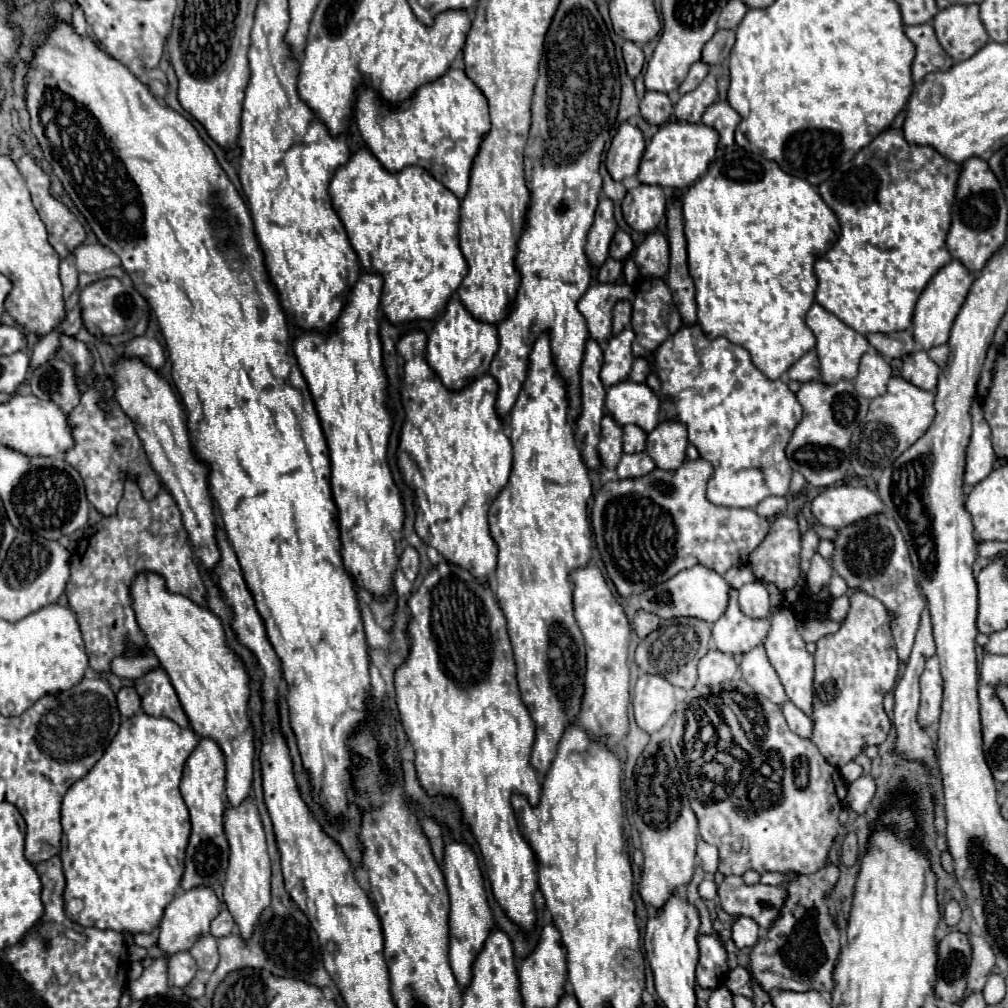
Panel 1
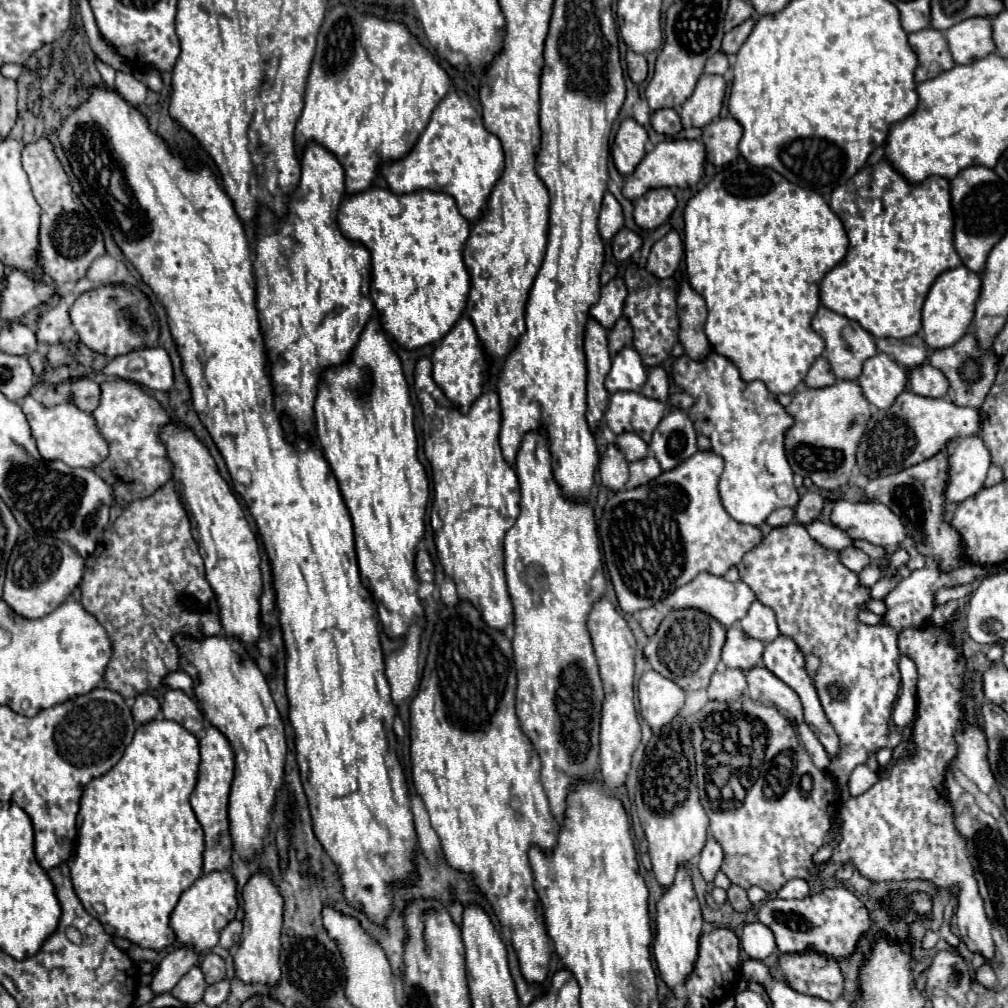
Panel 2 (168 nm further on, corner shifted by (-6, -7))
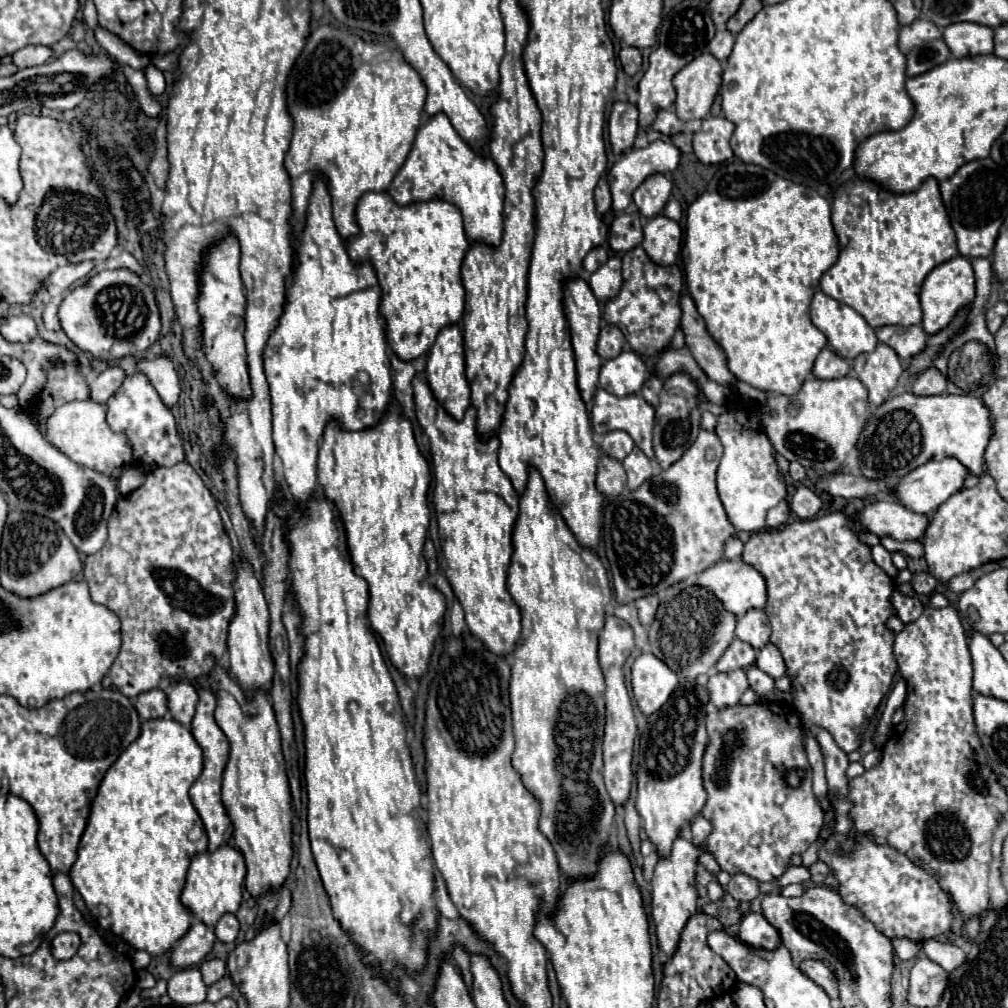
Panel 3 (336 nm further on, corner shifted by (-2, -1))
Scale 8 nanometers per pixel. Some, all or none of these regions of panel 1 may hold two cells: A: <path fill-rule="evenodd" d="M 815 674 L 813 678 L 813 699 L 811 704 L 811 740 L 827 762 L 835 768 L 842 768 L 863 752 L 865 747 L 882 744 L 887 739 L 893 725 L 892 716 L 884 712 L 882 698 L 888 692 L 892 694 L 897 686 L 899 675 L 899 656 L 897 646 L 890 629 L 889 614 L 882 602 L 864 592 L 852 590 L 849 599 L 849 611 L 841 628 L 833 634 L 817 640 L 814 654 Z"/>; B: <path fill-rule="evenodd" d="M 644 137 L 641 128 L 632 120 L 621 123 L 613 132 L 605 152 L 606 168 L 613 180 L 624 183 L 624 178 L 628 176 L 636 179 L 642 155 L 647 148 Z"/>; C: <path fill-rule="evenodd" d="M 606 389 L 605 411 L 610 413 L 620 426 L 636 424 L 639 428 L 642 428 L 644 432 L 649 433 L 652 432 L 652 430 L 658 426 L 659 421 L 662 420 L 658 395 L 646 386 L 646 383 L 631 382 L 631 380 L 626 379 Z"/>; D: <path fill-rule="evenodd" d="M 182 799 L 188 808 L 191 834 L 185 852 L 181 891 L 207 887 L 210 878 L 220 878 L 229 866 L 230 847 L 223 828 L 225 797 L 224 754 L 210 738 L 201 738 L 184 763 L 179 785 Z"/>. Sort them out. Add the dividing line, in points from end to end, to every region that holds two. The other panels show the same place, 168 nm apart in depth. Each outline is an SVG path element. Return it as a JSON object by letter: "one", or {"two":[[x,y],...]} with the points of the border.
{"A":"one","B":"one","C":"one","D":"one"}

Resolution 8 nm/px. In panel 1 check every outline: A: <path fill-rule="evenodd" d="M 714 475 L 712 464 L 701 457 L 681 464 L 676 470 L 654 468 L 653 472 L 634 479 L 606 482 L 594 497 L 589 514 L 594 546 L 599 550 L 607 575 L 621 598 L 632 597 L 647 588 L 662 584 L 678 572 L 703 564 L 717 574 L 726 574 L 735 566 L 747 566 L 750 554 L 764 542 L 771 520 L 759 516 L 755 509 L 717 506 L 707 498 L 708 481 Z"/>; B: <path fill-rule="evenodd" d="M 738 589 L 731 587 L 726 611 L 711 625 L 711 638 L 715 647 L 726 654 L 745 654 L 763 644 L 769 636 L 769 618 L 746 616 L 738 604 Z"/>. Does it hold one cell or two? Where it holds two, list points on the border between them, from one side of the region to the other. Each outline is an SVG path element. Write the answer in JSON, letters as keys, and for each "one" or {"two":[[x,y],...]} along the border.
{"A":"one","B":"one"}

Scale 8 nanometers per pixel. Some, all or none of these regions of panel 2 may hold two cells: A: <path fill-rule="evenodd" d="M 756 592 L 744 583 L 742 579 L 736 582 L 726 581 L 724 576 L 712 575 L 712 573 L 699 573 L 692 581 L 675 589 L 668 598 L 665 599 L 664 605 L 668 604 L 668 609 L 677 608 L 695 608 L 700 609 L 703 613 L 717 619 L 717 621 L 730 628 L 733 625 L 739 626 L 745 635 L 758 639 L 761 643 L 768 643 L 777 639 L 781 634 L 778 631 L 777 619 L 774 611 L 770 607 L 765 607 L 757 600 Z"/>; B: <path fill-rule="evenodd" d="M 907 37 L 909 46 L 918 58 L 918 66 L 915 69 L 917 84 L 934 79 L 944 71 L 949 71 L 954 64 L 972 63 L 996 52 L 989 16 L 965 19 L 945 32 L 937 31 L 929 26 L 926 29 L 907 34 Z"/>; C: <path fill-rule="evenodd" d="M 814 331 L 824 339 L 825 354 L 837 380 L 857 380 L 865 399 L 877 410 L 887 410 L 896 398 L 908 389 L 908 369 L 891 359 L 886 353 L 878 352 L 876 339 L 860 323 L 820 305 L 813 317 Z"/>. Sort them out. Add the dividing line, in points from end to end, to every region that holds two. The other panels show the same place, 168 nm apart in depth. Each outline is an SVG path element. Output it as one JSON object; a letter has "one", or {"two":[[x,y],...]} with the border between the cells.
{"A":{"two":[[757,600],[747,609],[736,624]]},"B":{"two":[[943,32],[942,34],[946,39],[949,52],[955,63]]},"C":{"two":[[879,352],[876,352],[862,365],[857,379]]}}

